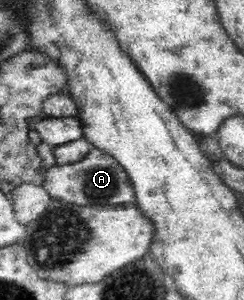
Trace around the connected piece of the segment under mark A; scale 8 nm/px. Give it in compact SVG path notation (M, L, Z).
M92 147L87 156L78 163L55 165L46 168L47 175L44 176L43 186L51 199L59 199L64 203L108 205L119 203L136 204L137 197L134 184L130 182L130 176L119 164L119 161L101 148Z

